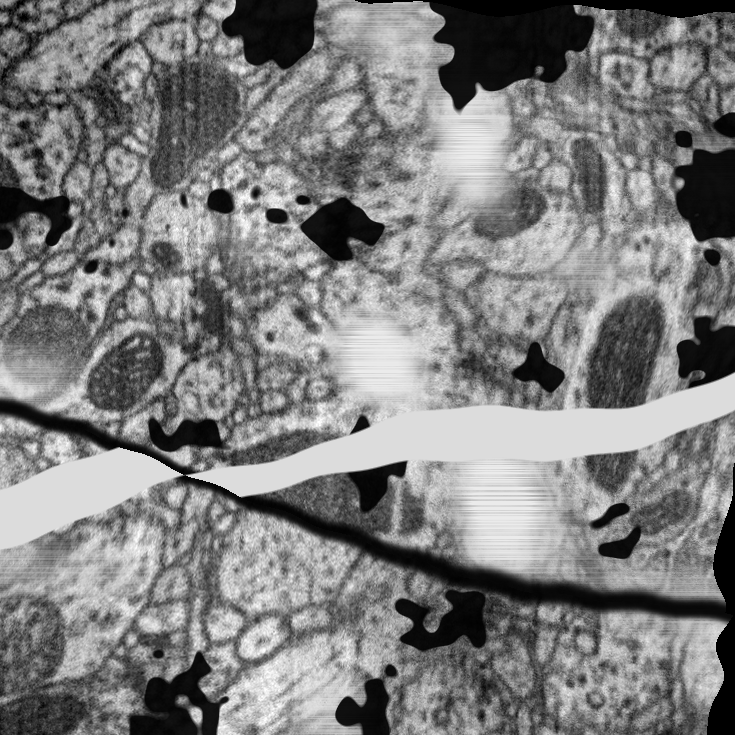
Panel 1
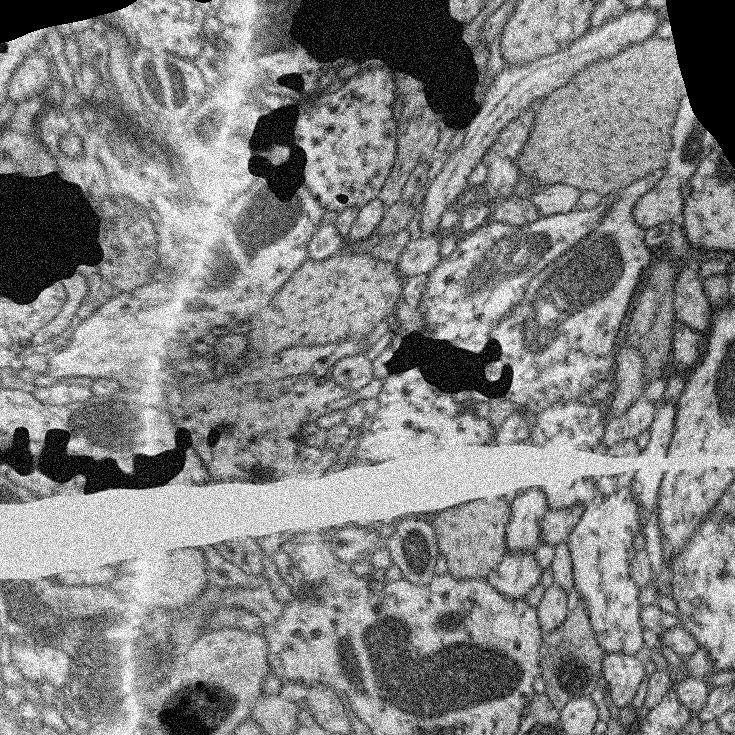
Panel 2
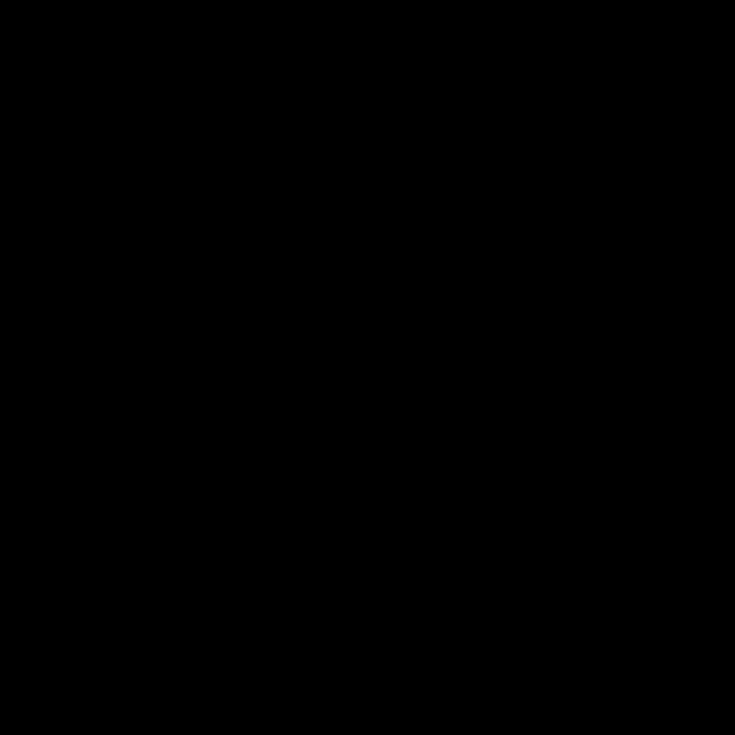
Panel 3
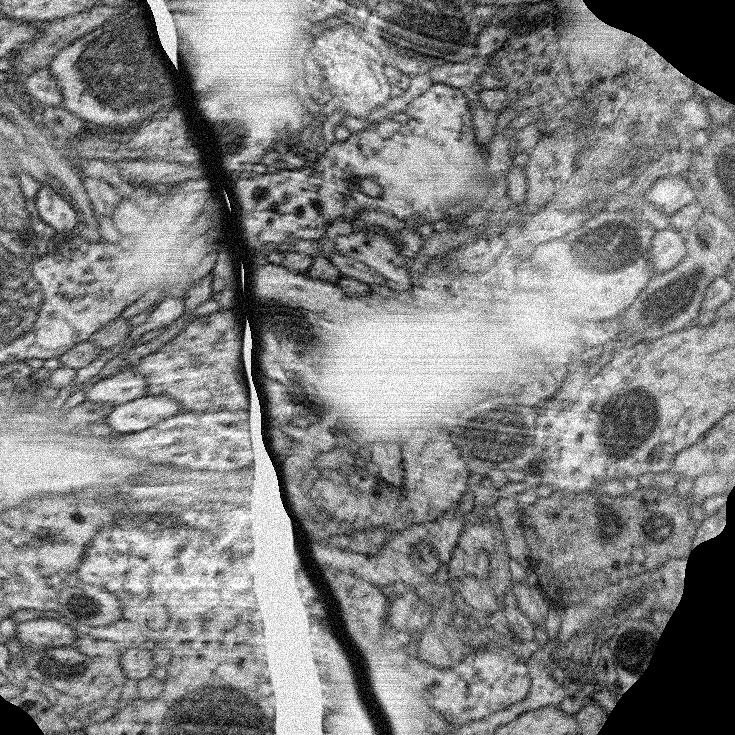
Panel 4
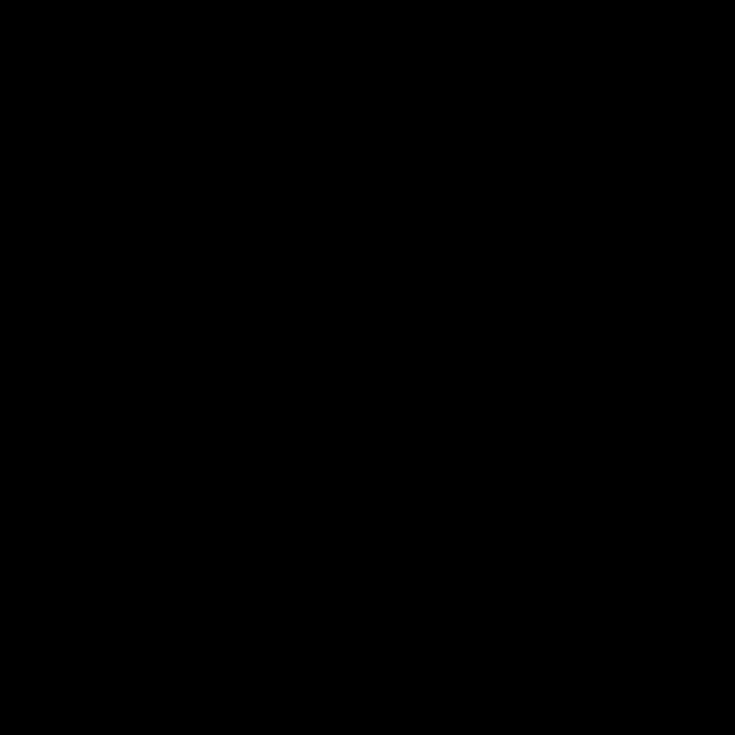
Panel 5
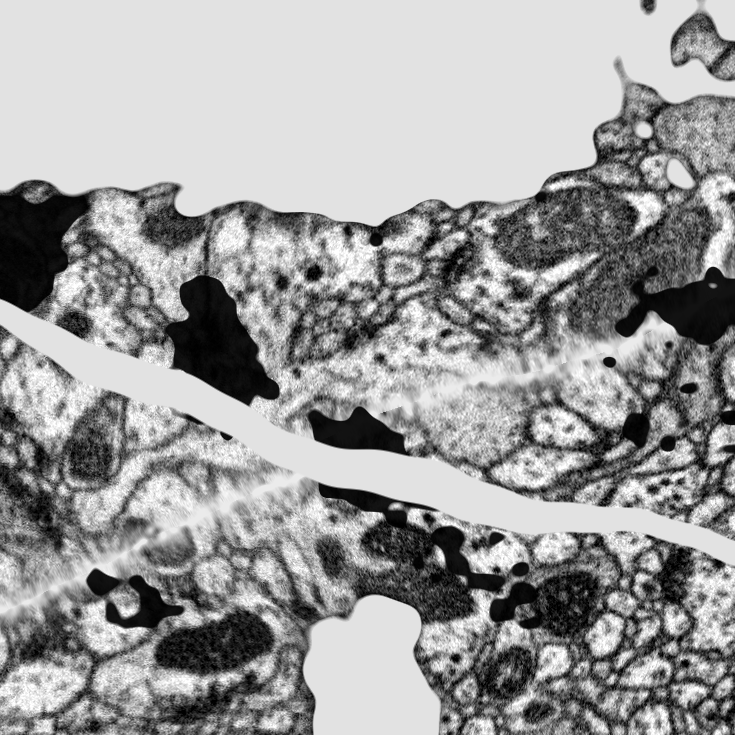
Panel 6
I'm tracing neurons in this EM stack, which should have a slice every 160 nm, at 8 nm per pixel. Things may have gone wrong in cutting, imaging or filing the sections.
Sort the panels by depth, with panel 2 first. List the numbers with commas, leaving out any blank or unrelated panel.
2, 6, 1, 4

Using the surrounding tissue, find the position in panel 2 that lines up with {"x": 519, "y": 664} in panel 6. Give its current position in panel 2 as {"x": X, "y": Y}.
{"x": 552, "y": 727}

